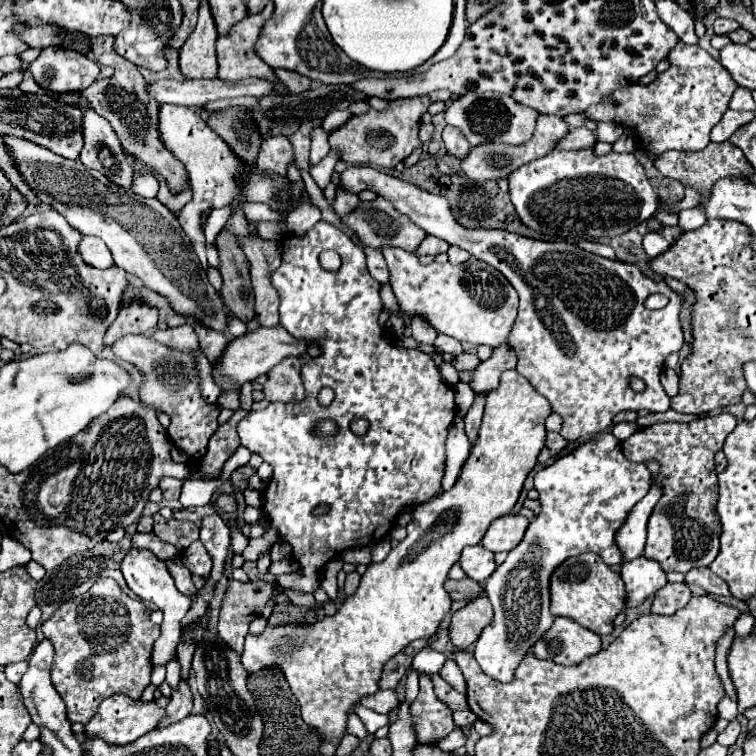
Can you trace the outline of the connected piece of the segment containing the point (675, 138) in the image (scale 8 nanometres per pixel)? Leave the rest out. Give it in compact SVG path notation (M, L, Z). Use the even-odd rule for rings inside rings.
M677 44L667 60L671 62L669 70L659 74L649 86L631 84L615 90L609 100L591 106L585 114L597 122L615 122L635 128L639 146L645 152L663 154L667 150L703 150L711 142L709 132L725 114L737 84L733 84L729 72L699 46Z

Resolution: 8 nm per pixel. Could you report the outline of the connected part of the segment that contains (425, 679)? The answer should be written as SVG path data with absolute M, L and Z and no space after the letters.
M427 674L419 676L419 684L419 696L409 708L413 730L419 744L437 744L455 730L453 710L437 698L433 682Z

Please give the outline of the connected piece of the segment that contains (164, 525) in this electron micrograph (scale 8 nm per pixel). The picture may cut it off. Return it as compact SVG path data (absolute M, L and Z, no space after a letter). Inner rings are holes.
M153 514L153 532L167 544L173 544L179 554L183 554L185 548L189 548L191 542L199 540L199 526L193 522L181 522L181 520L165 520L161 514Z

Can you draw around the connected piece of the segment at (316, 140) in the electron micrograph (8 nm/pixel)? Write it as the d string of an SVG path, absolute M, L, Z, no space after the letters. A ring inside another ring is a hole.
M323 128L313 130L313 134L311 134L311 158L309 158L309 166L319 164L325 158L325 154L329 152L327 138L329 136L327 136L327 132Z

